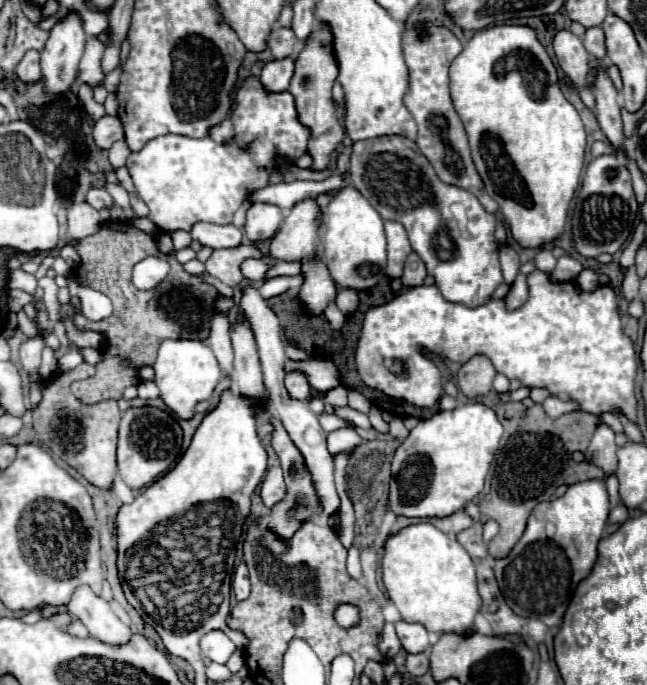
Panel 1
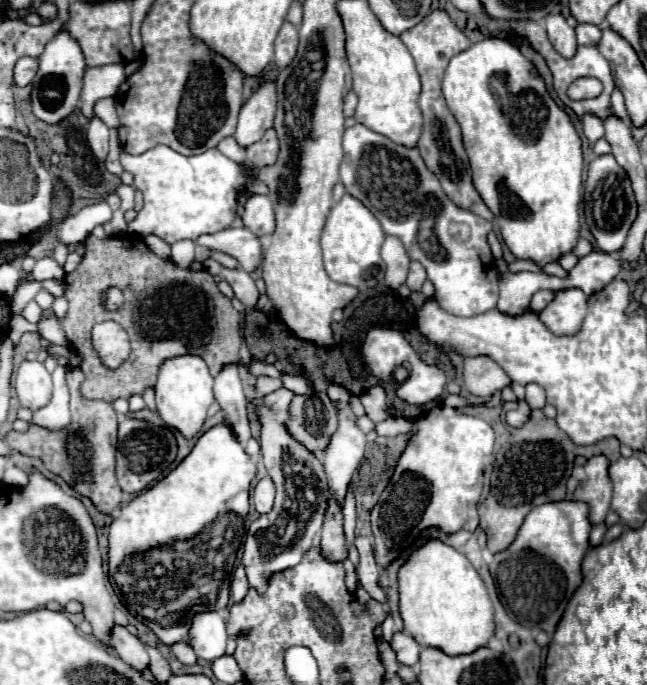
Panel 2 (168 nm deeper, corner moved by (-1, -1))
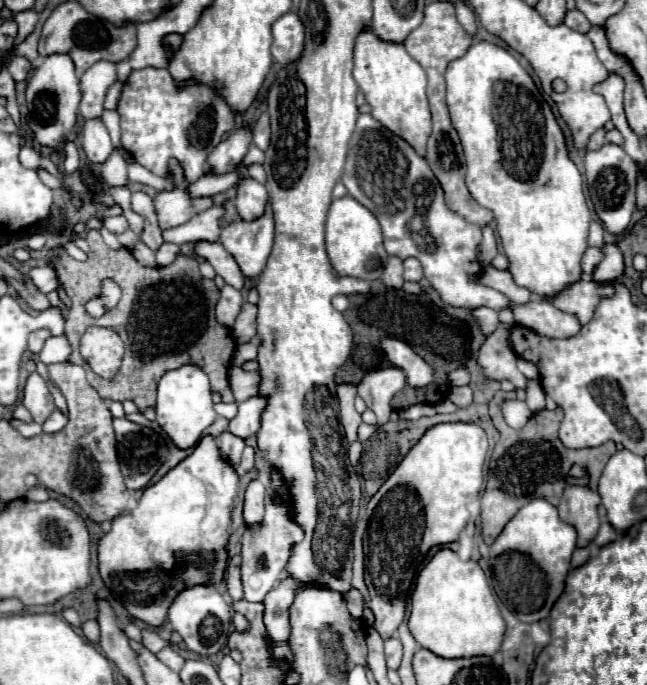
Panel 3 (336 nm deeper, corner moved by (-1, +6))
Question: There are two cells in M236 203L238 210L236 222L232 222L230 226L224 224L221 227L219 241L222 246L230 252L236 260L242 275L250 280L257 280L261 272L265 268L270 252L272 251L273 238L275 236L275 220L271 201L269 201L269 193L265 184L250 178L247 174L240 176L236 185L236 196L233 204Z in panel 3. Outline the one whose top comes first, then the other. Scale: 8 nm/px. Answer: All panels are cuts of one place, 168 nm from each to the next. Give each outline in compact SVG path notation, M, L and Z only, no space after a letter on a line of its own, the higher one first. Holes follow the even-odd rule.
M247 174L240 176L233 201L233 204L236 203L238 214L240 214L237 215L238 219L252 221L261 218L267 202L269 202L269 193L265 184L260 184L248 177Z
M271 201L267 202L261 218L252 221L235 219L230 226L221 227L219 241L236 260L242 275L257 280L272 251L275 220Z

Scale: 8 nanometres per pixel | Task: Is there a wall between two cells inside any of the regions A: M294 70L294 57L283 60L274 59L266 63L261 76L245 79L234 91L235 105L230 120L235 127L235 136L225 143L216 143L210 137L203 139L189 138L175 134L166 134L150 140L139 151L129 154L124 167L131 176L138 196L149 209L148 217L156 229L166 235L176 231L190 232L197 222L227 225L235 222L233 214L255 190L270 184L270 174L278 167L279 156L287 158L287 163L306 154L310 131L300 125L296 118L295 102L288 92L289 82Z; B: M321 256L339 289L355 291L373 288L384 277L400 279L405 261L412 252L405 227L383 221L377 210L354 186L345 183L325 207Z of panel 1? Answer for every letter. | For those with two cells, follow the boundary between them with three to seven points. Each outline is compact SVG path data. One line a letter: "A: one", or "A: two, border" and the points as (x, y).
A: two, border (257, 76), (260, 85), (267, 92), (287, 91)
B: two, border (384, 221), (386, 249), (386, 276)

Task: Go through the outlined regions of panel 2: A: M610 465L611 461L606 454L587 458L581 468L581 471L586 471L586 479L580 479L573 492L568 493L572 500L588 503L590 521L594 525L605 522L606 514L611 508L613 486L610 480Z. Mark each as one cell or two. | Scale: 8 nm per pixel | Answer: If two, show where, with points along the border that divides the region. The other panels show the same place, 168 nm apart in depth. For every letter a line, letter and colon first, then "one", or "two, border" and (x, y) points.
A: one

